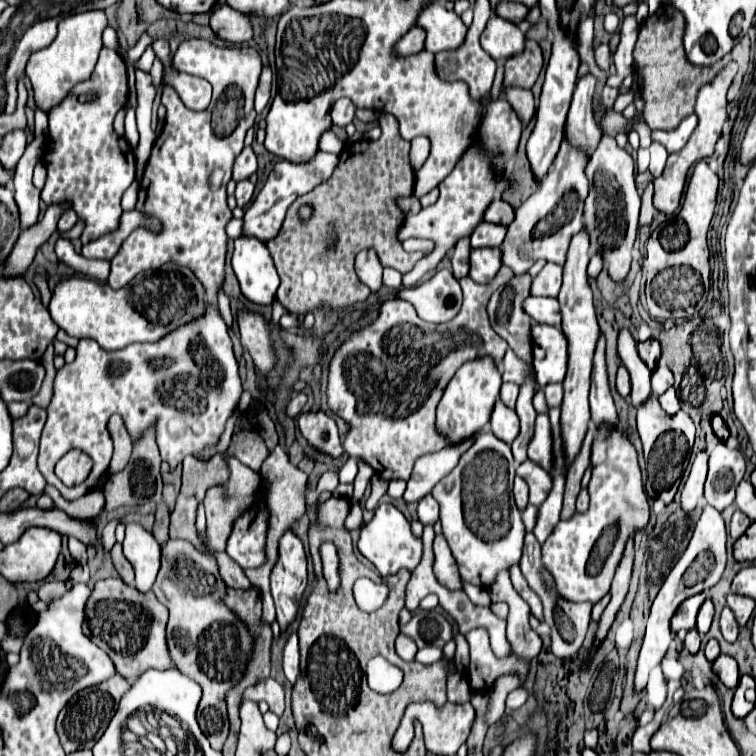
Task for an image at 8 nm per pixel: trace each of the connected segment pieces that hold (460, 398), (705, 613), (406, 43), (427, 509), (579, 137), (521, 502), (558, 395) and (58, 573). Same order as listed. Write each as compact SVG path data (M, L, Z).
M492 358L470 360L456 372L456 376L450 380L438 404L438 418L436 418L438 430L448 436L450 444L460 442L486 426L486 422L490 420L490 410L498 400L500 386L502 386L502 374Z
M706 598L702 608L700 608L700 612L698 612L698 632L700 634L706 634L710 630L712 616L714 616L714 604L712 604L710 598Z
M412 26L412 28L408 30L408 34L398 40L396 52L398 52L400 56L416 54L416 52L424 50L424 40L426 40L426 34L424 34L422 26Z
M428 494L418 504L418 520L422 524L434 524L438 520L438 510L440 510L440 506L438 506L436 498L432 494Z
M590 72L578 80L564 128L570 142L576 146L584 146L588 154L592 154L592 150L598 146L598 138L602 138L602 130L594 120L594 112L592 112L594 86L596 86L596 78Z
M520 476L514 478L514 500L516 500L516 506L524 512L524 508L528 506L528 486Z
M561 383L549 384L544 388L545 398L549 409L561 405L563 387Z
M62 536L62 551L58 557L56 565L52 572L45 579L46 581L58 580L67 581L70 578L70 573L75 566L75 562L68 555L70 554L67 550L67 536Z

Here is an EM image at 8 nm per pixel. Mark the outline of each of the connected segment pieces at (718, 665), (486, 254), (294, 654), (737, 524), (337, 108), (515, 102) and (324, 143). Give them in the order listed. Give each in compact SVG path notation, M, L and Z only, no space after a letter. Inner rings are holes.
M720 654L720 656L712 662L712 670L714 670L714 674L724 682L724 686L728 686L728 688L736 688L736 686L738 686L740 672L738 672L738 666L736 666L734 658L730 658L730 656L726 656L726 654Z
M478 248L470 254L470 278L478 284L492 282L502 268L500 248Z
M296 632L290 634L288 642L286 642L286 648L284 648L284 658L282 658L282 668L284 668L284 674L286 678L294 684L298 674L300 674L300 654L298 654L298 636Z
M736 510L734 516L732 516L732 522L730 522L728 532L730 532L730 536L736 540L738 536L742 536L742 534L746 532L746 528L748 528L750 524L752 524L752 520L746 518L746 514L742 514L740 510Z
M340 98L332 106L332 122L336 126L348 126L356 118L356 106L348 98Z
M508 88L506 90L506 98L512 104L512 108L516 110L520 122L524 126L530 124L530 120L536 116L536 102L530 90L522 90L522 88Z
M328 132L328 134L324 134L320 138L320 150L322 152L334 152L334 154L338 154L342 150L342 142L332 132Z

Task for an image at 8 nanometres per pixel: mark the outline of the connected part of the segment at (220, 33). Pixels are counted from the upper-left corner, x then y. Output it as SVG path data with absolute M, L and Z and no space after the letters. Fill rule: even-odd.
M216 6L210 12L210 26L214 34L220 40L232 42L232 44L242 44L252 38L252 26L250 26L250 16L230 8L230 6Z

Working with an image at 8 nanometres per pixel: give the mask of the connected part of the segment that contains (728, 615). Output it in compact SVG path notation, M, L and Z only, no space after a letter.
M730 608L722 610L720 628L722 628L722 636L724 636L726 642L736 642L736 638L738 638L738 622L736 622L734 612Z

